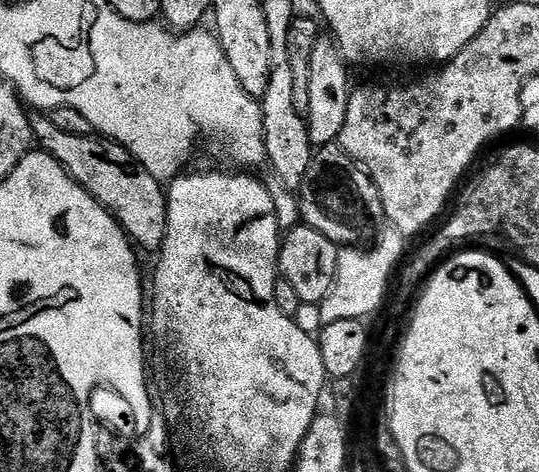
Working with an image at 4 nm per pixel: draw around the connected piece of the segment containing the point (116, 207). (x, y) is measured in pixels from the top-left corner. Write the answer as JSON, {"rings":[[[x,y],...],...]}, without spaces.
{"rings":[[[48,115],[32,117],[33,139],[42,152],[51,154],[65,168],[65,175],[85,192],[90,192],[115,219],[121,228],[141,247],[152,254],[160,253],[167,238],[169,197],[162,181],[151,178],[147,170],[121,144],[114,144],[96,134],[80,136],[58,130]]]}

